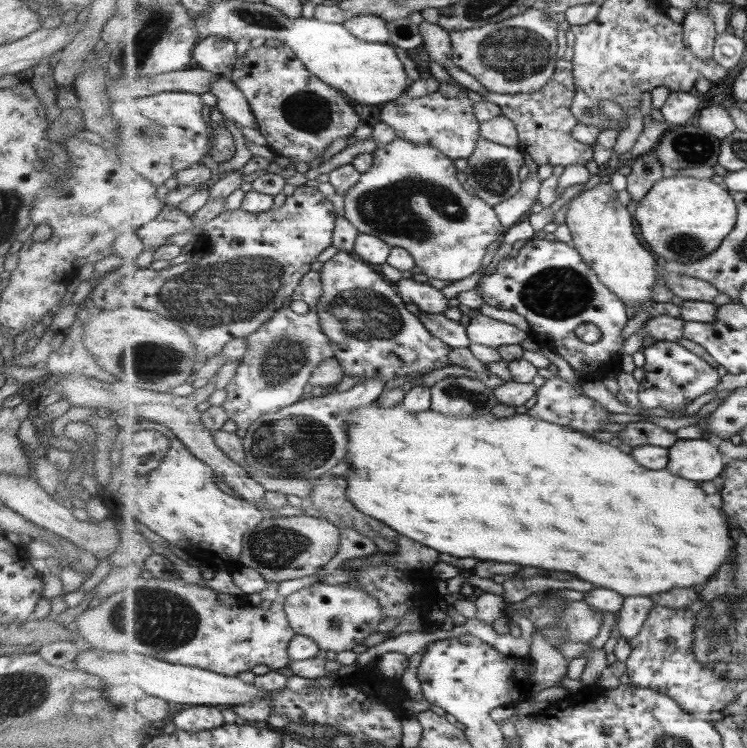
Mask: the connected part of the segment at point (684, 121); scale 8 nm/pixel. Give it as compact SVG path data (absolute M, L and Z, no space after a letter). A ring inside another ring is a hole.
M673 91L661 110L672 127L684 126L690 124L694 116L699 116L696 114L701 112L700 106L702 106L702 100L698 95Z

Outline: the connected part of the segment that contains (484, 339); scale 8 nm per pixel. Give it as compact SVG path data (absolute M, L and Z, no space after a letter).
M474 309L468 327L472 343L482 343L496 348L519 345L533 337L532 332L526 332L508 322L490 318L482 314L480 309Z

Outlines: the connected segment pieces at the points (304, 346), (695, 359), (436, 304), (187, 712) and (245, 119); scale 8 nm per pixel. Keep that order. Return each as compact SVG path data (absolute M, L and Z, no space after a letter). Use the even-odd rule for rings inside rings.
M314 270L303 279L301 286L285 302L277 315L270 319L266 326L262 326L257 333L248 336L250 350L240 363L235 377L226 386L228 397L222 404L229 411L232 421L238 426L236 432L242 438L246 438L250 427L260 420L262 416L280 412L283 408L292 406L306 397L307 393L304 390L306 390L306 386L311 382L311 378L317 372L319 366L329 358L336 357L335 346L331 338L326 334L322 324L319 304L323 296L325 296L325 288L322 271L316 272ZM296 300L304 300L310 306L310 311L304 315L294 312L292 302L296 302Z
M657 341L643 351L646 354L645 378L640 383L638 397L646 408L679 410L722 384L723 377L718 369L680 342Z
M420 275L415 278L403 278L397 284L397 291L410 304L416 304L420 310L435 315L445 314L450 305L449 298L442 289L434 288Z
M191 706L179 710L170 720L178 729L188 732L214 730L227 723L224 711L216 706Z
M217 75L217 81L213 84L213 94L217 96L216 107L230 120L251 129L260 129L259 120L254 114L250 101L245 97L244 92L232 79L232 76Z

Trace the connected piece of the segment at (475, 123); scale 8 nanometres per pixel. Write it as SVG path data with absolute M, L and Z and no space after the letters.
M443 82L441 89L424 98L414 98L407 93L385 105L380 122L390 123L399 138L422 146L442 150L455 160L474 157L478 143L482 141L481 119L475 112L475 104L467 90L460 83Z

